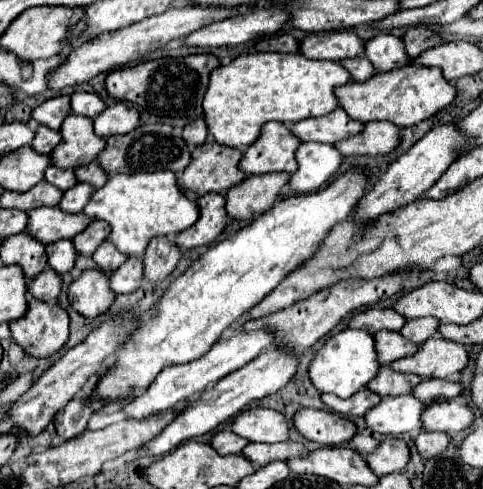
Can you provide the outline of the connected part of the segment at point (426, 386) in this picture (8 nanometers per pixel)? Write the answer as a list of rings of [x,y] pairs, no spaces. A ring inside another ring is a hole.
[[[427,378],[413,388],[413,394],[417,394],[415,398],[421,400],[425,406],[433,404],[435,400],[455,398],[455,396],[459,396],[459,392],[461,392],[461,384],[447,382],[447,380],[437,380],[437,378]]]

